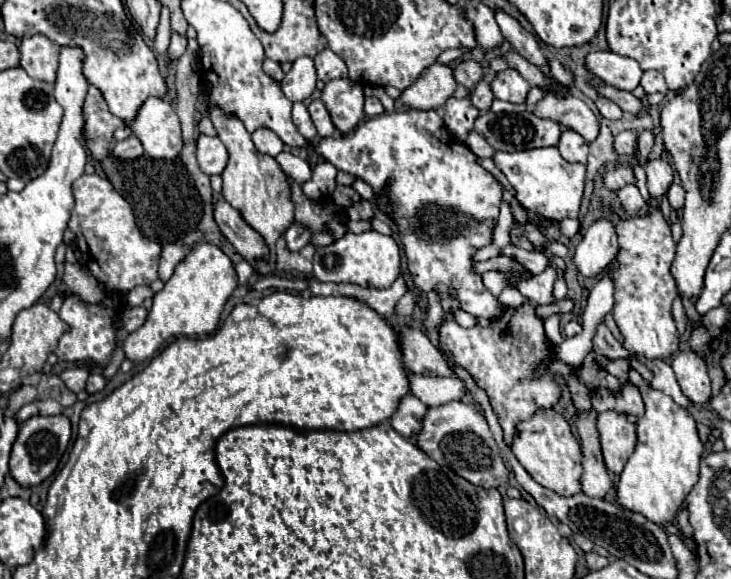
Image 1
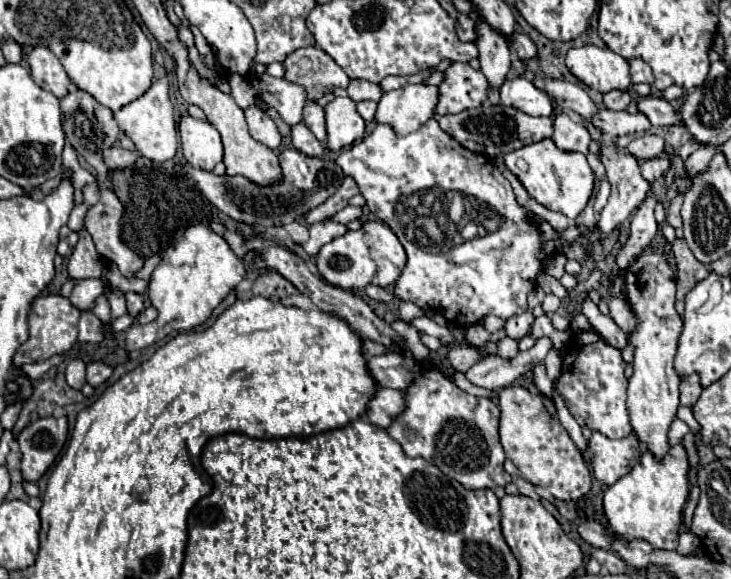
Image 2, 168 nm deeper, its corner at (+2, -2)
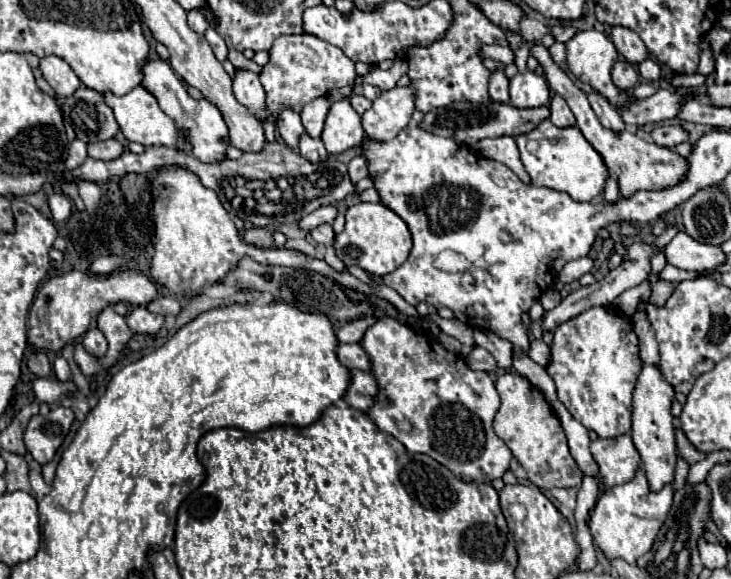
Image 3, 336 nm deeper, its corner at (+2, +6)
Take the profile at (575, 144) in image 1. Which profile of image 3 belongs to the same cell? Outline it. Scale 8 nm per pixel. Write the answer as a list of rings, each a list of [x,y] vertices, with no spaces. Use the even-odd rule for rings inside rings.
[[[553,95],[551,99],[551,117],[549,121],[555,125],[555,127],[575,127],[577,125],[577,119],[573,117],[569,105],[565,103],[563,97],[557,97]]]

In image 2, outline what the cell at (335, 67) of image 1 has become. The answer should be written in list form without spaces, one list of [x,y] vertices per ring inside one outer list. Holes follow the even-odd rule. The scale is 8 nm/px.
[[[301,47],[289,53],[283,61],[283,79],[301,85],[307,91],[307,101],[319,101],[335,87],[347,89],[347,73],[319,47]]]

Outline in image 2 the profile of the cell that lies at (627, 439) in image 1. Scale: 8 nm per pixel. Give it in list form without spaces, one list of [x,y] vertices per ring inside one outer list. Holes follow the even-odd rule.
[[[595,431],[589,439],[587,457],[595,479],[603,485],[613,485],[639,463],[641,443],[635,435],[625,439],[609,439]]]

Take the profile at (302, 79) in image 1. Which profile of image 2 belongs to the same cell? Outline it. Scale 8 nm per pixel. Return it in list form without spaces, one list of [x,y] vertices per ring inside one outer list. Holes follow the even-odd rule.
[[[267,73],[253,75],[253,87],[259,97],[273,109],[277,109],[279,117],[289,125],[301,123],[301,111],[305,107],[305,89],[289,83],[285,79],[271,77]]]

